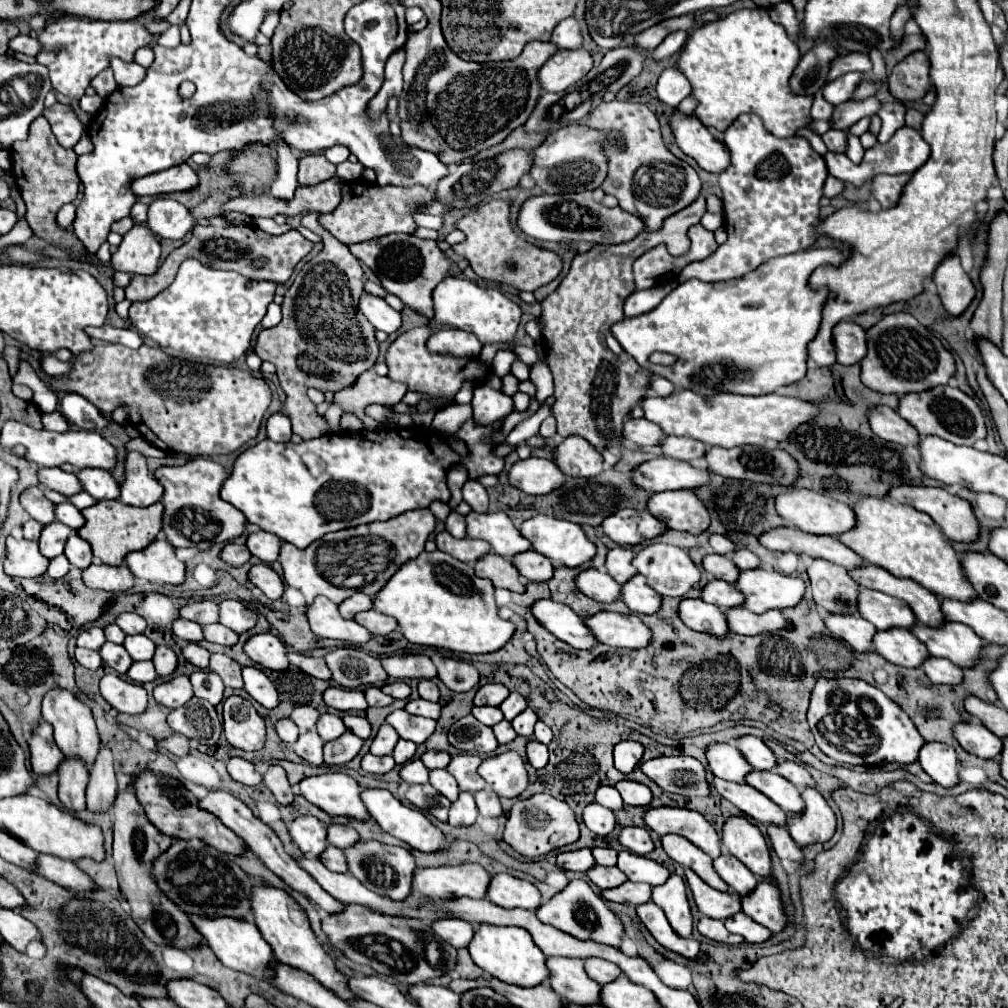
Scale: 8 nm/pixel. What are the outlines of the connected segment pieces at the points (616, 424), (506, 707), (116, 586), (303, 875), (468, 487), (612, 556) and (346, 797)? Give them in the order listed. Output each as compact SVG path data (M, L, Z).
M705 194L691 206L673 214L663 224L663 230L639 234L631 242L619 246L593 246L577 254L571 270L561 280L555 292L543 300L543 340L547 350L547 366L555 380L555 404L551 406L557 420L557 434L581 436L599 452L611 444L623 442L623 422L631 408L647 396L653 372L643 370L629 354L615 356L607 344L607 330L623 316L625 300L637 290L631 274L633 262L657 244L665 244L671 254L685 254L689 246L687 230L705 214Z
M513 692L513 694L509 694L509 696L501 702L499 708L501 708L501 712L503 712L503 718L511 722L519 712L523 712L523 710L527 708L527 702L525 702L525 698L523 698L521 694Z
M91 564L87 570L83 570L83 582L89 588L111 590L111 592L127 592L133 588L135 578L125 564L119 568L107 566L107 564L101 564L101 566Z
M215 790L215 792L209 792L205 798L199 800L199 808L203 808L203 810L215 814L229 830L233 830L239 838L243 838L245 844L247 844L247 848L253 850L253 852L259 856L259 860L261 860L271 872L275 872L291 890L295 890L295 892L307 896L307 898L313 900L319 908L323 908L327 914L339 914L339 912L345 910L345 906L343 906L339 900L331 898L331 896L297 864L297 860L291 858L291 856L285 852L285 848L283 848L281 840L277 838L277 834L275 834L267 824L263 824L263 822L247 808L247 804L243 804L239 798L235 798L235 796L229 794L229 792Z
M467 480L465 482L463 500L469 502L475 512L487 512L487 504L489 504L487 490L479 482L475 482L475 480Z
M617 546L617 548L609 550L605 566L607 566L609 576L613 576L619 584L629 582L629 580L637 574L635 566L631 564L633 556L635 556L635 554L633 554L633 550L629 550L629 548L619 548L619 546Z
M343 772L309 776L299 782L299 794L329 816L349 816L363 822L369 812L363 806L361 792L363 786Z

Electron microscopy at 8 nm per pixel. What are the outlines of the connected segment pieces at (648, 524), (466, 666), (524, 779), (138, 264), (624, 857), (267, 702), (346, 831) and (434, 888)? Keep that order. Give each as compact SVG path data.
M619 510L611 514L611 518L603 520L603 532L621 546L635 546L645 540L653 540L667 530L667 524L657 520L651 512L643 510Z
M435 654L433 662L439 672L439 680L453 692L467 692L479 684L479 672L473 664L463 660L453 660Z
M505 752L501 756L485 758L479 766L479 774L487 784L491 784L497 796L503 798L517 798L529 782L525 762L517 752Z
M133 226L131 232L125 234L119 250L111 256L111 266L117 272L127 272L127 274L145 274L151 276L159 270L159 258L161 258L161 246L153 238L151 230L145 226Z
M629 850L619 852L617 868L623 870L631 882L647 882L651 886L659 886L659 884L667 882L667 878L671 876L671 872L665 866L661 866L645 856L637 856Z
M243 668L243 680L245 680L245 690L253 700L257 700L265 708L277 708L279 706L279 694L273 682L267 678L265 672L257 668Z
M335 824L335 826L327 828L327 840L329 840L331 846L347 850L347 848L351 848L351 846L355 846L359 842L359 834L349 826Z
M479 864L441 866L415 870L415 892L423 892L433 900L455 900L455 898L485 898L491 876Z

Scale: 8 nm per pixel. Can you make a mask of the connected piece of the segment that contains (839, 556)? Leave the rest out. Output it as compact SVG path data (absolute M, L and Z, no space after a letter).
M781 528L781 530L773 530L771 534L763 534L759 542L767 546L769 550L823 558L847 570L859 568L863 564L863 558L857 556L853 550L849 550L845 544L841 544L839 538L835 536L817 536L817 534L807 534L807 532L793 530L793 528Z

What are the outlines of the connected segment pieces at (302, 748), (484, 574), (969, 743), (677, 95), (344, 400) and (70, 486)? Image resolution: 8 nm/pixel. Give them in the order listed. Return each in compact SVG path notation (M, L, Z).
M309 730L307 734L301 734L299 740L293 744L293 750L297 756L301 756L305 762L321 766L323 764L323 740L315 730Z
M493 552L487 558L479 558L479 562L475 562L475 574L479 574L479 578L489 578L495 588L507 588L519 594L525 592L525 584L521 584L515 564Z
M975 720L961 722L959 726L955 726L955 738L967 752L985 760L991 760L991 758L999 760L1001 750L1003 750L1001 738L991 734L983 724Z
M667 68L661 72L657 84L657 96L661 102L675 108L689 94L691 94L691 84L679 68Z
M375 370L363 372L355 386L335 394L335 404L339 404L345 412L351 412L359 418L365 430L373 430L380 423L371 419L363 412L369 404L383 404L393 406L397 404L407 392L405 382L395 382L387 376L379 376Z
M43 468L39 470L39 480L41 484L49 486L51 490L63 494L63 496L73 496L73 494L79 494L83 490L79 478L71 472L63 472L61 468Z

